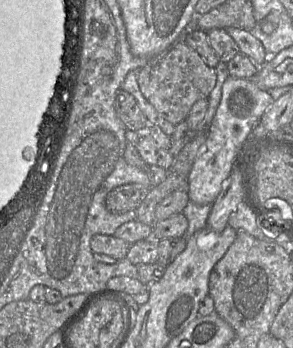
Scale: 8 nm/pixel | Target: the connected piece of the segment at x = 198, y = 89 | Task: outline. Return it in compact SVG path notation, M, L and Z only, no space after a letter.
M178 41L162 55L151 59L144 67L137 71L138 84L144 97L155 107L160 115L173 125L186 120L196 101L208 98L216 85L216 70L206 64L203 58L184 41Z

